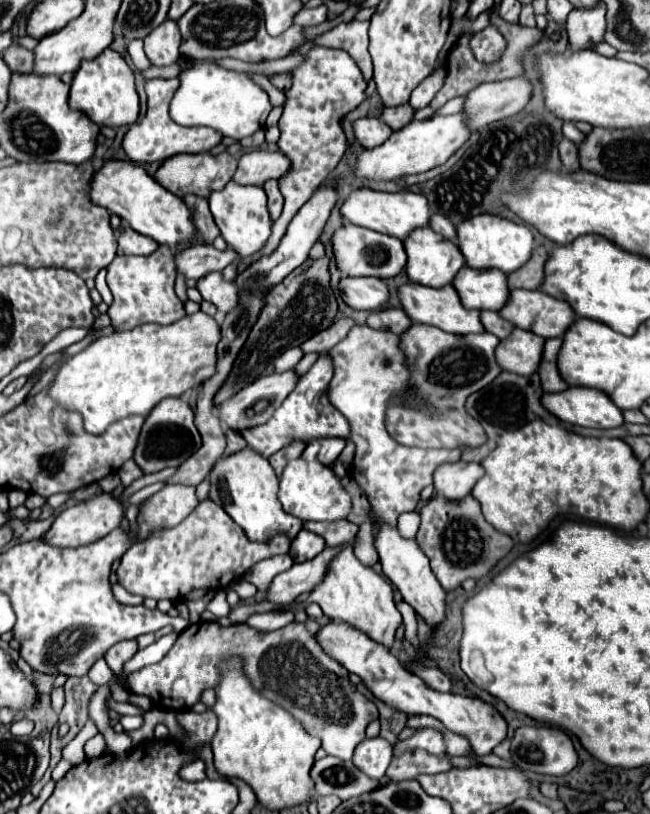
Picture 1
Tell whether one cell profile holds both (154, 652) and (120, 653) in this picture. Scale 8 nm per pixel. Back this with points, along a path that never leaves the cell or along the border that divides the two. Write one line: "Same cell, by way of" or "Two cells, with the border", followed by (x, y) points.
Two cells, with the border (123, 678), (122, 675), (124, 674), (125, 664), (129, 660), (131, 660), (131, 658), (133, 658), (133, 656), (140, 649)

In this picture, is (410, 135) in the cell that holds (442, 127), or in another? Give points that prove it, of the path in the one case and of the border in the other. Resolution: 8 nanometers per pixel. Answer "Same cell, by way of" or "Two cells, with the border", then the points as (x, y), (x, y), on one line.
Same cell, by way of (426, 132)

